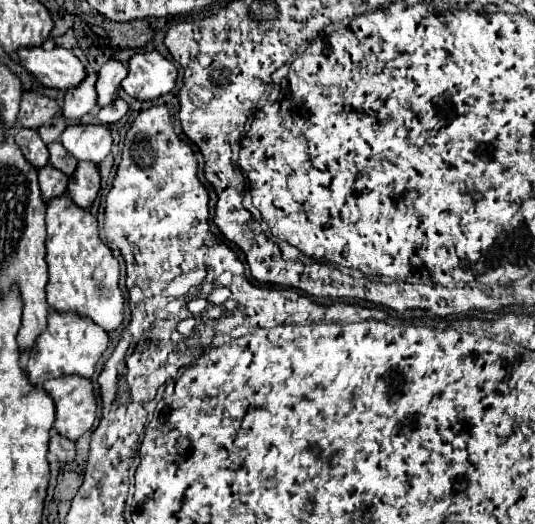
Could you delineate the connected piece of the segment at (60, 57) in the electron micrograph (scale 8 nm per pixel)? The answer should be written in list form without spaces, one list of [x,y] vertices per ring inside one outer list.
[[[42,46],[20,50],[20,60],[22,66],[48,88],[72,90],[86,78],[82,62],[62,46],[54,50],[44,50]]]

